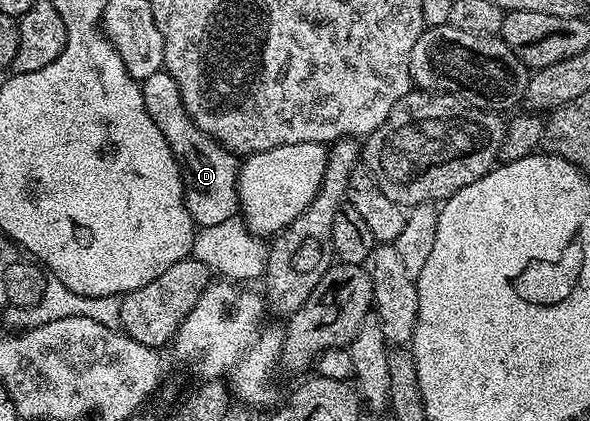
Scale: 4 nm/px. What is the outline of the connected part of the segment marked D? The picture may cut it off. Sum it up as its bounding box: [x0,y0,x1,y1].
[141,68,239,227]

